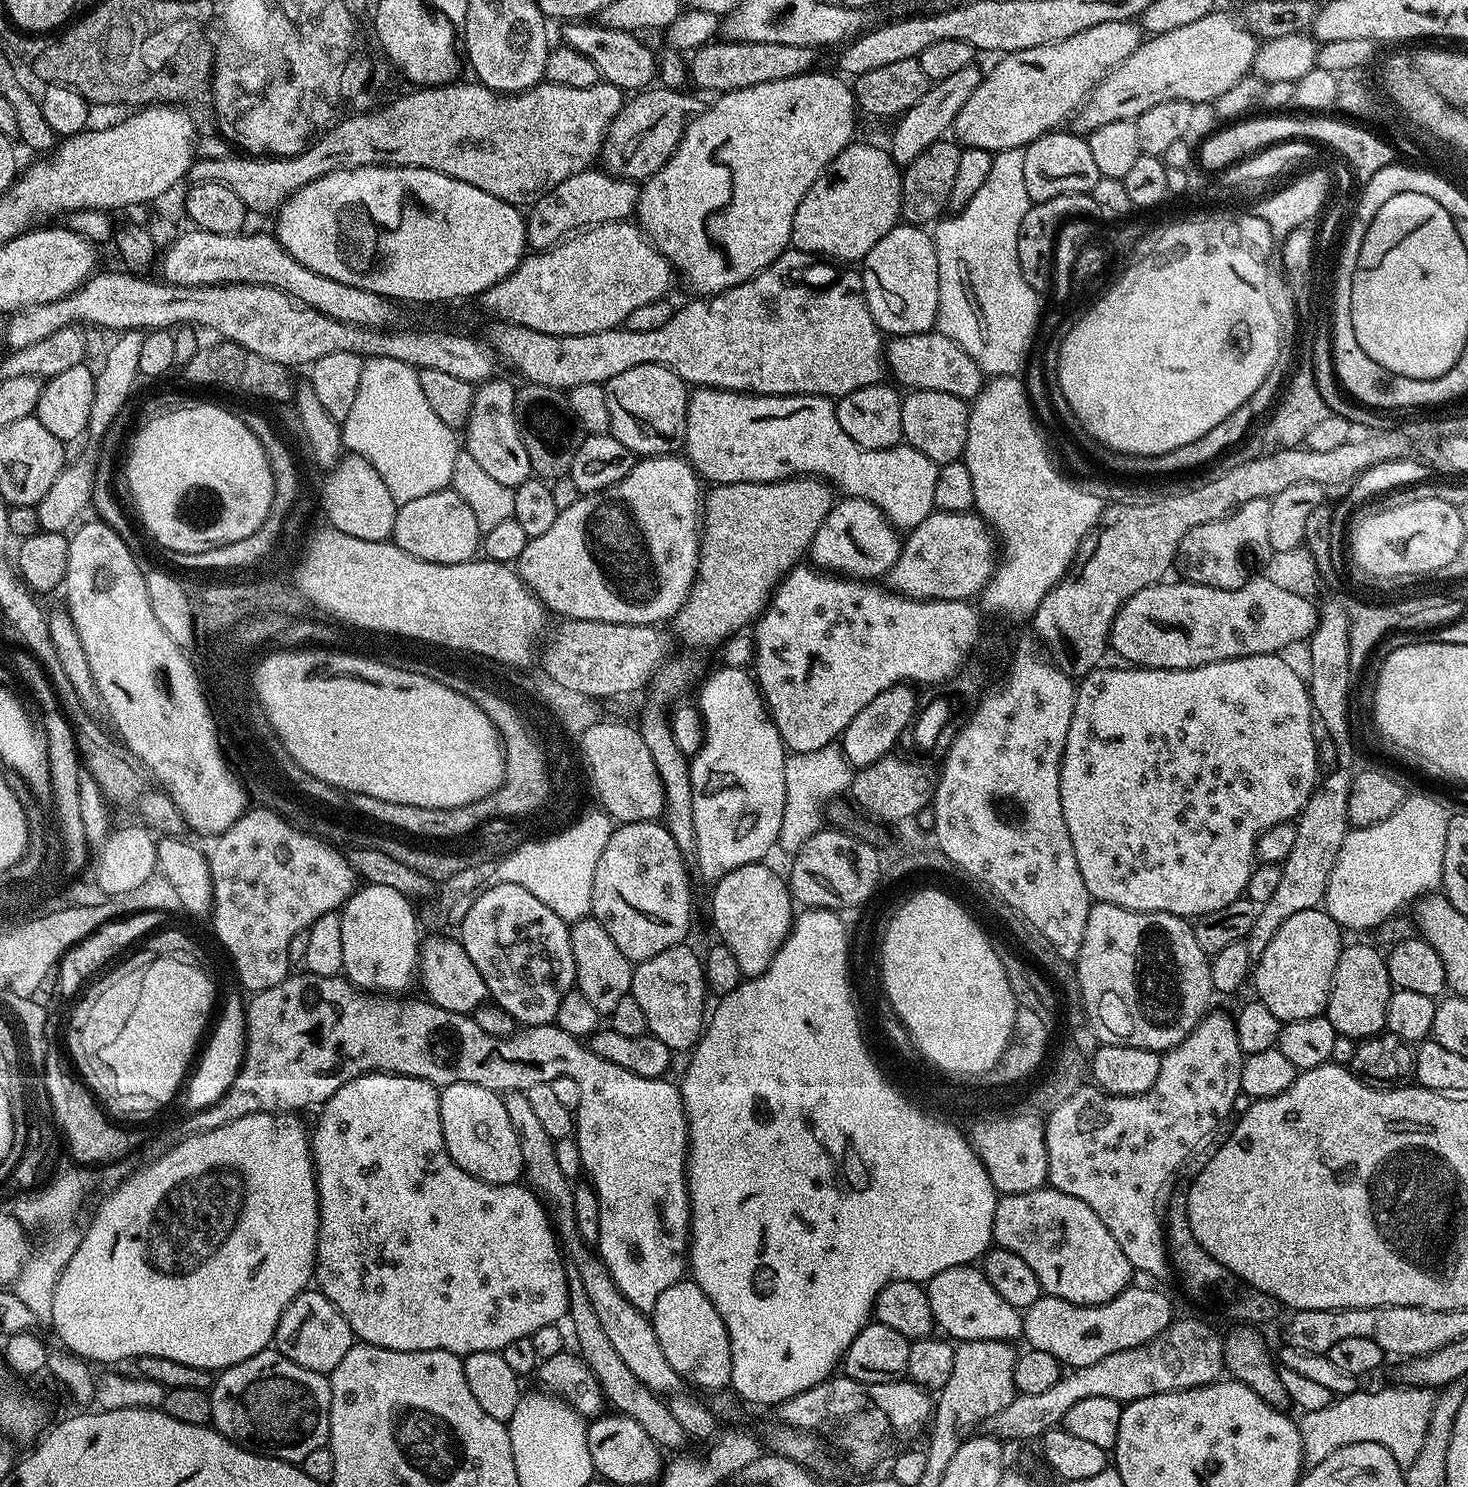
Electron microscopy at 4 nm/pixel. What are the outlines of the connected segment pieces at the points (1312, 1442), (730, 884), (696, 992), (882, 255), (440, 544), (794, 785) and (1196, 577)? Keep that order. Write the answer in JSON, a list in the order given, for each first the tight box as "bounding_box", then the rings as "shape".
[{"bounding_box":[1298,1387,1436,1466],"shape":[[[1395,1387],[1384,1388],[1381,1392],[1352,1392],[1341,1400],[1333,1399],[1320,1410],[1304,1412],[1298,1423],[1305,1465],[1322,1462],[1334,1454],[1334,1450],[1358,1442],[1378,1442],[1394,1454],[1401,1466],[1412,1464],[1414,1458],[1418,1458],[1418,1450],[1422,1450],[1422,1429],[1430,1426],[1430,1414],[1434,1410],[1436,1397],[1431,1388]]]},{"bounding_box":[712,862,794,978],"shape":[[[757,862],[730,870],[715,881],[713,888],[716,889],[712,892],[712,920],[720,931],[719,939],[731,948],[734,958],[738,958],[741,973],[748,978],[766,971],[772,955],[780,949],[781,942],[788,937],[794,919],[794,911],[792,912],[794,897],[790,891],[789,881],[785,877],[783,880],[774,869],[767,868],[766,865],[767,863]]]},{"bounding_box":[630,947,706,1050],"shape":[[[684,947],[666,948],[649,960],[639,961],[632,970],[630,994],[646,1014],[648,1032],[664,1040],[673,1050],[691,1049],[700,1039],[706,1024],[704,965],[699,955],[696,957]]]},{"bounding_box":[862,223,940,336],"shape":[[[897,223],[862,261],[864,297],[881,333],[893,336],[922,334],[936,328],[940,305],[940,278],[936,242],[923,227]]]},{"bounding_box":[391,487,482,564],"shape":[[[451,487],[405,499],[397,507],[391,539],[409,557],[435,564],[461,564],[473,559],[482,548],[482,533],[474,510]]]},{"bounding_box":[779,742,856,854],"shape":[[[833,742],[818,750],[791,753],[786,758],[786,806],[783,807],[779,847],[794,854],[824,824],[825,806],[851,789],[856,770],[839,743]]]},{"bounding_box":[1178,498,1273,588],"shape":[[[1254,498],[1218,522],[1194,526],[1194,530],[1190,530],[1180,543],[1178,568],[1184,571],[1183,579],[1215,588],[1242,587],[1255,573],[1252,571],[1267,556],[1273,555],[1270,546],[1271,505],[1271,499]]]}]

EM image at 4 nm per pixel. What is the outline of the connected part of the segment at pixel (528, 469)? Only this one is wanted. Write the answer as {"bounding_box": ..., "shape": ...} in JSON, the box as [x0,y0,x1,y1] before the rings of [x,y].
{"bounding_box":[466,378,533,489],"shape":[[[493,378],[485,380],[475,389],[472,410],[466,425],[468,444],[466,450],[490,478],[502,482],[502,486],[515,489],[533,475],[530,454],[526,454],[524,439],[516,421],[517,385],[508,380]]]}

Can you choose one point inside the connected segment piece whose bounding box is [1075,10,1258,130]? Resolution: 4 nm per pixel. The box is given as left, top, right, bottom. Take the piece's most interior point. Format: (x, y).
(1198, 62)

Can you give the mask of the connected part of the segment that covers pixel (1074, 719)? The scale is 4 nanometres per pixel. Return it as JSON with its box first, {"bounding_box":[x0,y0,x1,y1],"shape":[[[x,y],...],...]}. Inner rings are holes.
{"bounding_box":[1060,654,1322,918],"shape":[[[1258,654],[1257,656],[1243,656],[1233,660],[1214,662],[1197,668],[1141,668],[1139,666],[1120,666],[1124,668],[1104,668],[1097,666],[1091,672],[1079,677],[1076,684],[1076,701],[1072,707],[1070,718],[1070,730],[1066,734],[1066,746],[1064,747],[1064,760],[1060,764],[1060,797],[1062,798],[1062,812],[1066,818],[1067,829],[1070,830],[1070,838],[1074,842],[1074,854],[1078,858],[1079,869],[1082,870],[1083,881],[1086,882],[1088,893],[1093,901],[1101,904],[1113,904],[1122,906],[1126,910],[1135,912],[1165,912],[1185,918],[1199,918],[1210,914],[1210,910],[1218,910],[1222,906],[1230,906],[1230,902],[1241,899],[1247,893],[1248,883],[1252,869],[1258,864],[1258,841],[1260,835],[1270,826],[1287,820],[1295,821],[1311,798],[1321,775],[1322,763],[1318,751],[1318,733],[1312,729],[1314,713],[1312,710],[1312,695],[1308,692],[1308,686],[1303,675],[1293,672],[1286,666],[1279,654]]]}

